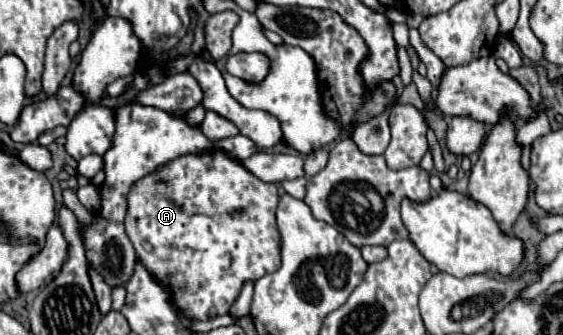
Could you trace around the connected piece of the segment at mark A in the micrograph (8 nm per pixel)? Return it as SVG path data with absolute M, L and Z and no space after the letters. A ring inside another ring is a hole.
M216 149L210 153L200 155L180 155L172 161L168 161L164 167L158 167L152 171L152 175L146 175L144 179L136 181L128 193L128 213L126 213L126 233L136 249L136 257L144 267L150 271L150 275L156 279L156 283L164 283L168 291L172 291L172 303L180 307L180 315L188 315L188 319L214 319L218 315L224 315L230 311L232 303L238 299L242 287L246 281L256 281L280 267L280 233L276 231L276 207L278 207L278 189L272 183L264 183L256 179L238 159L230 157L226 151Z

